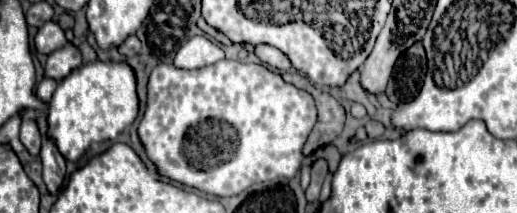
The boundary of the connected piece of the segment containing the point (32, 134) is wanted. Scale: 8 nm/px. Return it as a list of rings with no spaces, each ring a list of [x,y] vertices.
[[[20,111],[22,117],[22,127],[20,127],[20,141],[22,145],[28,149],[28,153],[32,157],[38,157],[40,153],[40,145],[42,145],[42,137],[40,131],[36,127],[36,111]]]

